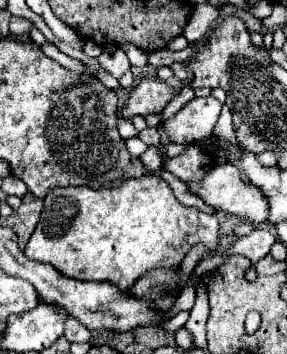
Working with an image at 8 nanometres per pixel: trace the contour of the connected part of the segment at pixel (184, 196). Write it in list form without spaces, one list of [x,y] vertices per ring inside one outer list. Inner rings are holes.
[[[163,170],[161,172],[162,178],[169,184],[175,197],[179,202],[185,206],[195,207],[200,211],[203,211],[207,214],[213,215],[216,213],[216,210],[205,204],[199,197],[191,194],[186,188],[185,184],[182,183],[177,177],[168,171]]]

